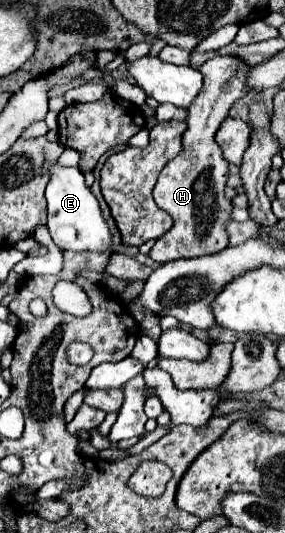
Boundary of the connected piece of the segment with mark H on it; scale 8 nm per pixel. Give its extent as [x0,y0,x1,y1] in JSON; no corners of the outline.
[149,55,251,263]

